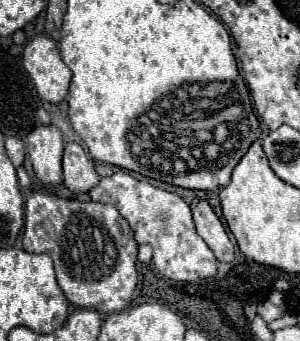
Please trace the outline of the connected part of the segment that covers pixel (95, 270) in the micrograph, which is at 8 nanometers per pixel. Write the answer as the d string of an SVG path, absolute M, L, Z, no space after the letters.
M31 191L25 199L25 229L23 229L23 249L27 253L47 253L55 263L57 285L73 307L89 307L99 313L121 311L133 297L137 285L137 241L131 227L119 215L113 205L103 203L83 203L77 199L61 199L51 193Z

